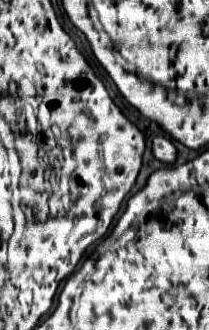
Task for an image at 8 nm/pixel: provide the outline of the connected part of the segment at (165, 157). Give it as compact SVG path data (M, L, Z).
M156 136L152 140L152 154L154 154L154 158L158 158L160 162L166 162L166 164L176 160L174 144L168 138L164 138L164 136Z

